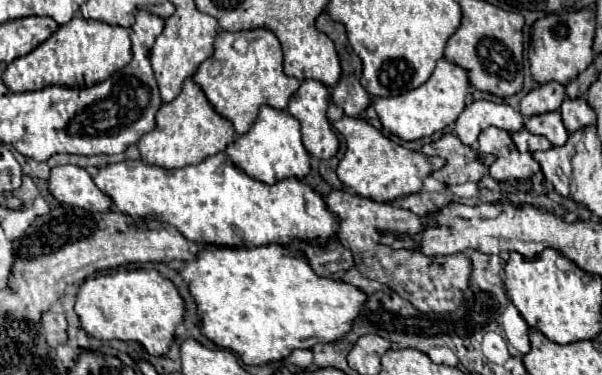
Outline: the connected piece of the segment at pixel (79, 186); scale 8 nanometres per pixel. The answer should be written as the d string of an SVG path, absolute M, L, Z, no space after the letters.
M67 164L67 166L53 168L49 178L49 190L59 202L93 210L93 212L111 210L113 204L111 198L95 186L93 178L81 166Z

